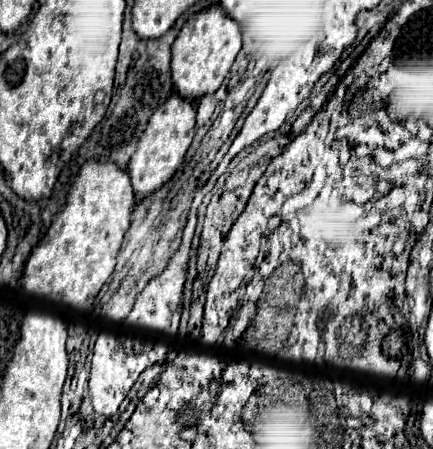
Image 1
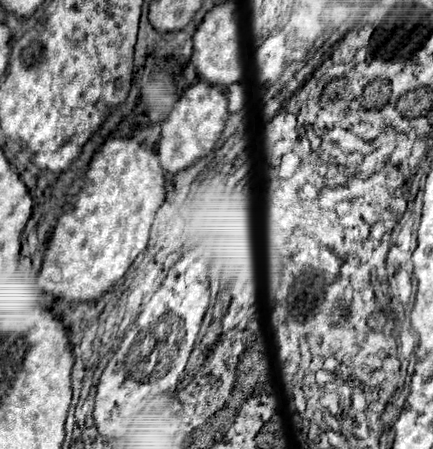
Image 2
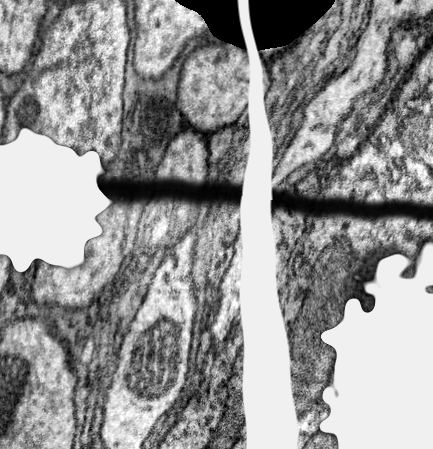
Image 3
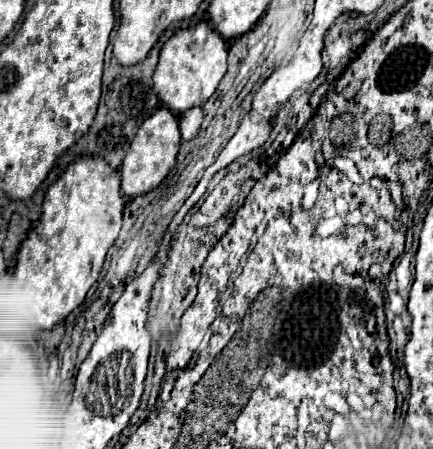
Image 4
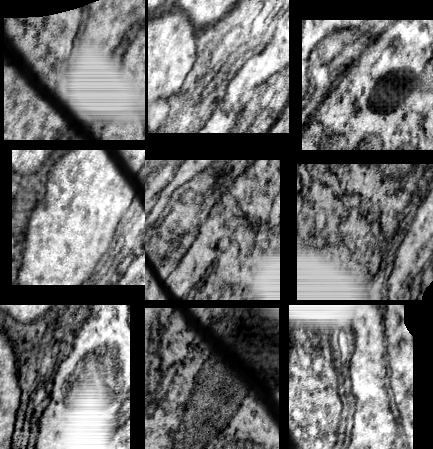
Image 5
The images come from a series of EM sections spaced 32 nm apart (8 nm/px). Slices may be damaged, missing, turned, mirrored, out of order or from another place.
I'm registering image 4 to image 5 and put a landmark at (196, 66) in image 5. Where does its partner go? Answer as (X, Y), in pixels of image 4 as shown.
(227, 75)

